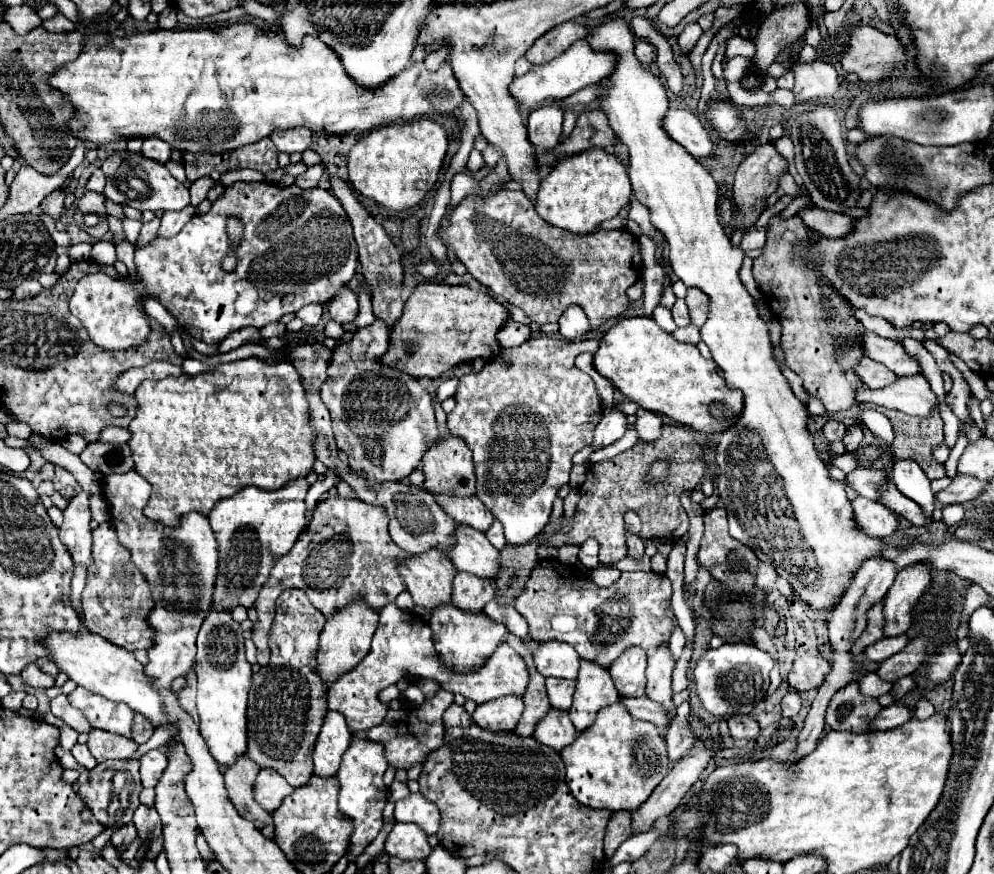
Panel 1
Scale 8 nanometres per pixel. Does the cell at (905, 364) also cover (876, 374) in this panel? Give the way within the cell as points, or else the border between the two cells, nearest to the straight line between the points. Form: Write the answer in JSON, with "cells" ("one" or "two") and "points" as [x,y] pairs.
{"cells":"two","points":[[864,356],[885,365],[893,373],[896,373],[898,377]]}

